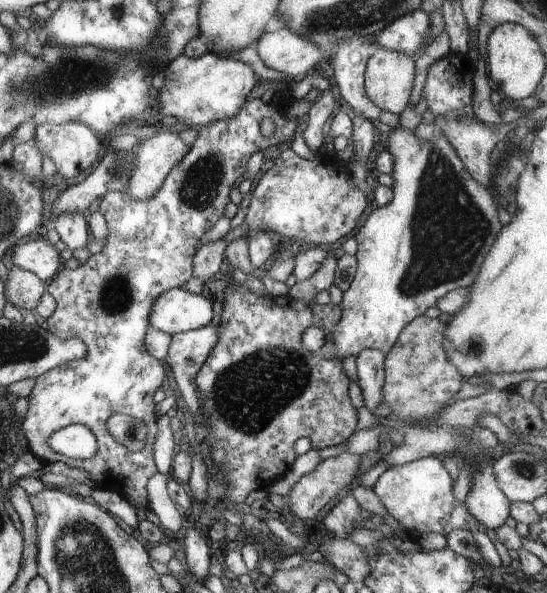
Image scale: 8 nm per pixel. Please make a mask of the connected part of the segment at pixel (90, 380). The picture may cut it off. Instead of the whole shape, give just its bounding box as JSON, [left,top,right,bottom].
[22,97,301,523]

